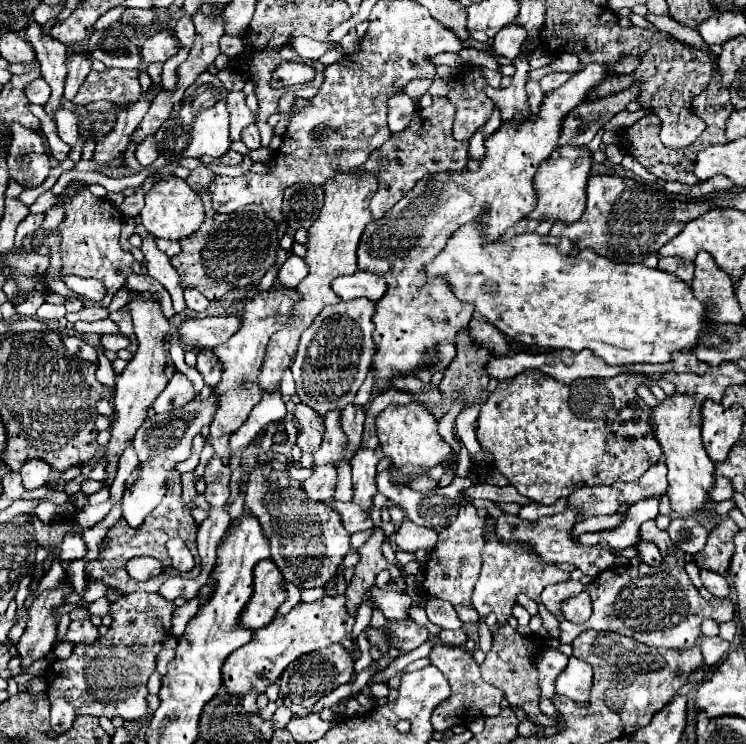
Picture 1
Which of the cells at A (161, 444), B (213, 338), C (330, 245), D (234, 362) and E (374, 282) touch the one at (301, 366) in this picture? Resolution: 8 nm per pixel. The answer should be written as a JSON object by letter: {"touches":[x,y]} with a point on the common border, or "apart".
{"A":"apart","B":"apart","C":{"touches":[312,321]},"D":"apart","E":{"touches":[359,297]}}

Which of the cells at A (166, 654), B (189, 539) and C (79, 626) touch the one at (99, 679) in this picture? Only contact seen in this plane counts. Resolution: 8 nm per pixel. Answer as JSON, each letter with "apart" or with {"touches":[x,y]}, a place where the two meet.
{"A":{"touches":[156,657]},"B":{"touches":[141,590]},"C":{"touches":[88,644]}}

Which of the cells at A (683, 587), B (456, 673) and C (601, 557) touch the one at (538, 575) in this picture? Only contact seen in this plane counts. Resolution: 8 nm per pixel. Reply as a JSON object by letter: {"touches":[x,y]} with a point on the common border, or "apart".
{"A":{"touches":[549,611]},"B":"apart","C":{"touches":[521,542]}}

